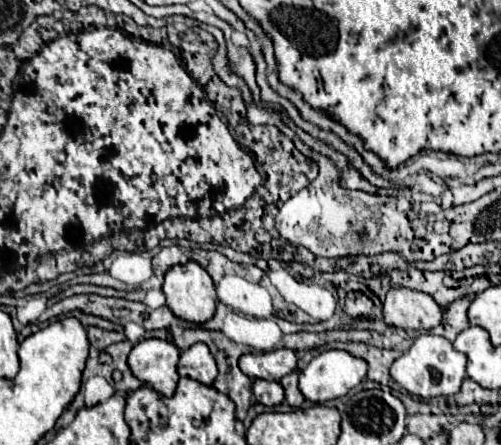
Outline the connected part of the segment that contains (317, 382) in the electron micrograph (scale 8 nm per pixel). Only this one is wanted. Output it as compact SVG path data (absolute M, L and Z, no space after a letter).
M324 351L316 355L300 373L298 387L312 403L324 403L344 397L360 381L366 379L366 363L348 351Z

